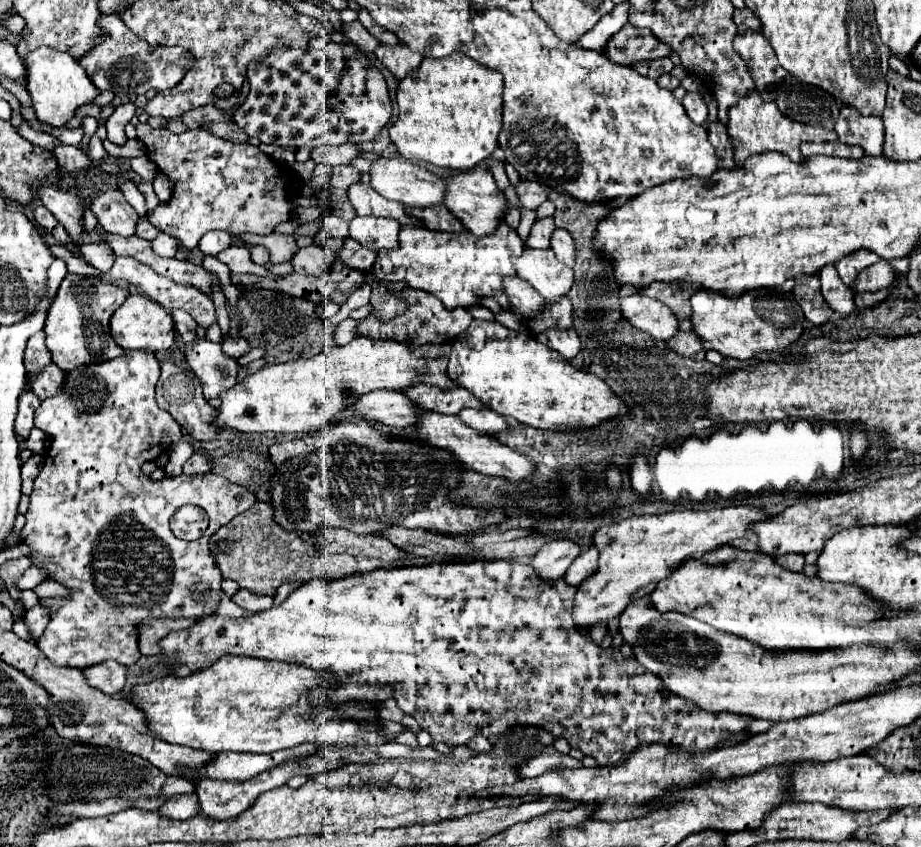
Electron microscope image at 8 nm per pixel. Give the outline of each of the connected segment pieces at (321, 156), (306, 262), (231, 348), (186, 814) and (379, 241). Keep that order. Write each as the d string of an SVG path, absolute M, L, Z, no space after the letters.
M324 145L324 147L316 147L312 151L312 161L314 163L328 163L330 167L334 165L350 165L354 163L354 159L358 159L362 153L362 149L358 149L358 145Z
M310 245L306 249L298 249L298 253L292 257L292 267L296 273L302 275L322 275L330 265L336 261L336 253L320 247L320 245Z
M226 337L226 339L222 339L220 345L222 345L222 351L228 357L234 357L234 359L238 359L240 355L244 355L244 353L250 351L248 339L230 339L230 337Z
M196 791L190 793L190 795L176 795L176 797L168 799L160 807L158 813L164 815L164 817L170 817L170 819L180 819L180 821L194 817L198 813L198 795L196 795Z
M356 217L350 221L350 237L366 249L398 249L400 225L388 217Z

